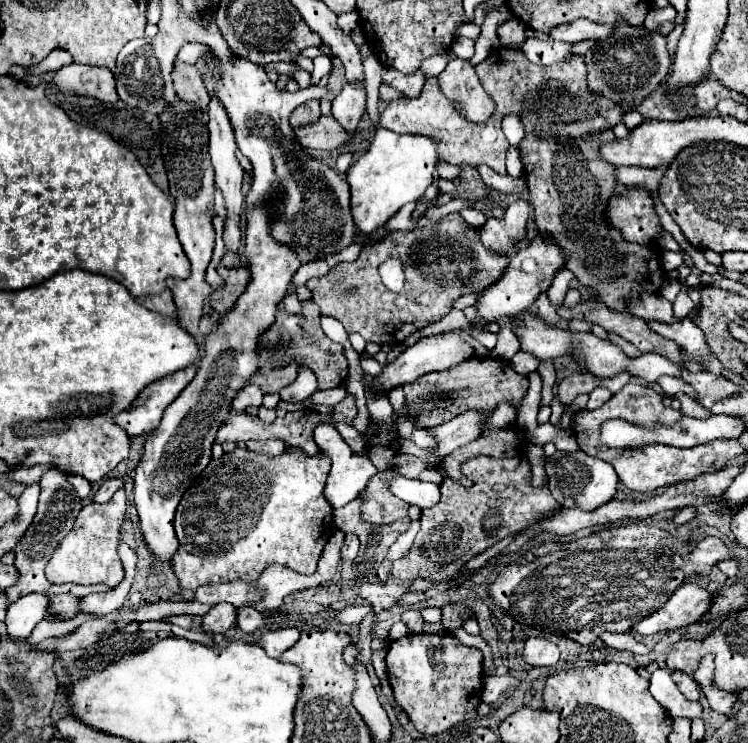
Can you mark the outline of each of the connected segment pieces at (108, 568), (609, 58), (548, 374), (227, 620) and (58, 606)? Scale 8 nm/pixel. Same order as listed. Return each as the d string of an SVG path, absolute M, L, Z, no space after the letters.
M118 489L114 497L104 505L96 505L96 503L86 505L76 519L74 529L55 549L46 565L46 579L50 583L78 583L78 585L104 583L108 587L120 585L120 581L124 579L124 569L118 557L118 543L120 543L122 525L126 521L124 515L126 515L124 489Z
M618 19L612 35L596 41L594 49L584 53L588 67L588 89L614 103L642 103L658 85L664 83L672 67L672 53L666 47L666 35L652 33L646 27L634 27Z
M542 361L538 367L538 373L544 381L544 387L548 387L548 399L542 399L540 405L550 405L550 401L554 397L554 385L556 385L556 371L554 371L552 361Z
M218 603L208 615L202 619L202 629L210 635L226 633L236 625L236 607L230 603Z
M56 595L56 597L50 599L52 611L56 611L62 619L72 619L72 617L76 617L76 615L78 615L76 605L78 605L78 599L72 597L72 595Z

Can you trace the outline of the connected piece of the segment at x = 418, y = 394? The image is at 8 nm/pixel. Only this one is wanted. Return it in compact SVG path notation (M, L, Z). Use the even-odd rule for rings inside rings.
M490 357L470 359L462 365L456 365L454 369L436 371L432 375L420 377L418 383L404 385L406 407L410 409L414 423L420 423L422 427L438 427L440 423L446 423L448 419L454 419L456 415L470 411L470 409L480 411L482 419L488 419L492 415L492 409L498 407L498 403L512 403L518 409L526 391L528 391L526 377L518 375L510 367L508 361L490 359ZM462 385L464 385L464 389L462 389Z

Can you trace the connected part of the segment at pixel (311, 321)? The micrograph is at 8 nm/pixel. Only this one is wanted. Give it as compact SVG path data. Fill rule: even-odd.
M312 299L302 303L302 311L298 315L278 311L276 321L260 335L258 371L252 375L252 379L248 379L248 385L258 385L262 393L278 393L296 379L302 365L306 365L316 375L318 389L338 387L348 377L348 361L344 355L344 347L324 335L320 327L320 311Z

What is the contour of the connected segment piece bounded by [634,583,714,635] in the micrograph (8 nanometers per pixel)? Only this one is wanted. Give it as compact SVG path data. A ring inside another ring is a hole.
M684 583L674 591L674 595L660 611L636 623L634 631L638 635L654 635L654 633L674 631L692 625L708 613L712 605L712 597L714 595L710 591L698 587L696 583Z

